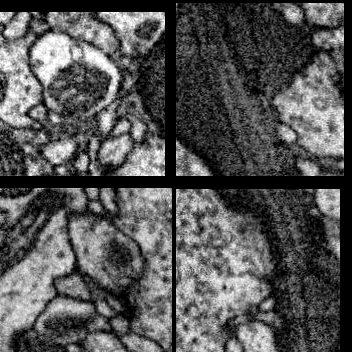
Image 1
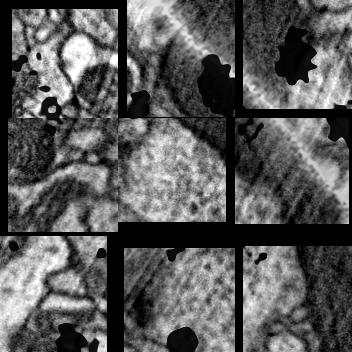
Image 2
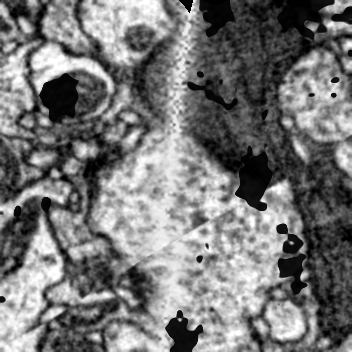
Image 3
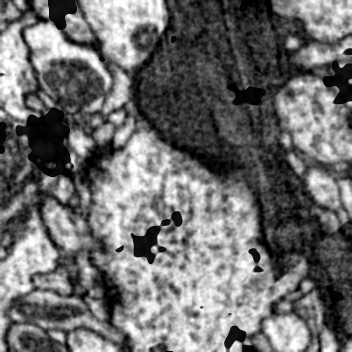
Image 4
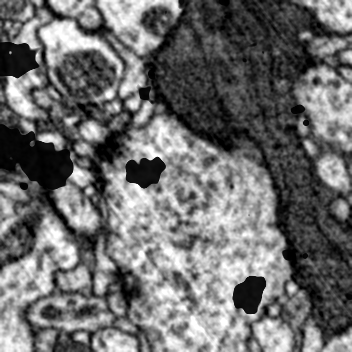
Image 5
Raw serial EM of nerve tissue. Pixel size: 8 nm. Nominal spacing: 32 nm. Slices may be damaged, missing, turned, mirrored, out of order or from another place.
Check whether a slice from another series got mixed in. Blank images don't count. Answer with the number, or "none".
none

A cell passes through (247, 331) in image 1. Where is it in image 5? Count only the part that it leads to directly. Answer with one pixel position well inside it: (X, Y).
(277, 339)

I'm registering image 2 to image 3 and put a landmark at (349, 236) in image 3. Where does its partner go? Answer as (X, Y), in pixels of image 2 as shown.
(347, 271)

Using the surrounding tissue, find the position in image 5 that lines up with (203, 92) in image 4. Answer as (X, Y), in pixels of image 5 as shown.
(219, 84)

